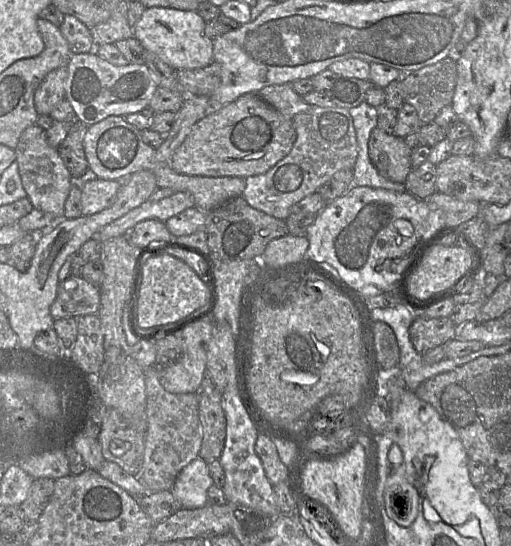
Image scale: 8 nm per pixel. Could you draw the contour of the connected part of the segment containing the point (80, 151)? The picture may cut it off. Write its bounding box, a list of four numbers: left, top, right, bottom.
[58,120,90,181]

